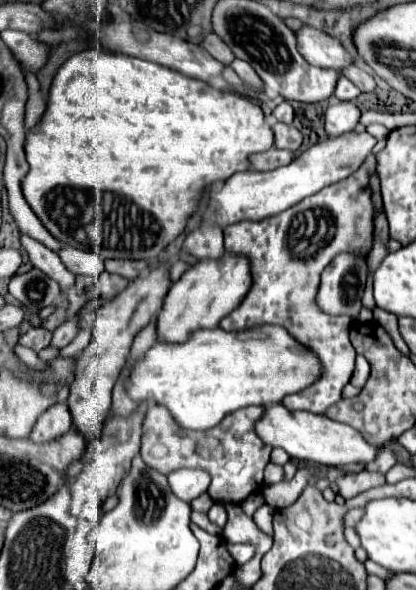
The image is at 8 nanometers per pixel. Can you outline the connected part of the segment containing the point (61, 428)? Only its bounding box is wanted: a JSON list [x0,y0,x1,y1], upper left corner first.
[30,404,70,442]

